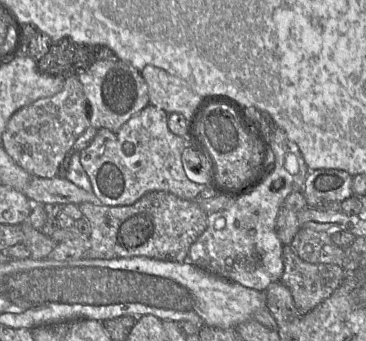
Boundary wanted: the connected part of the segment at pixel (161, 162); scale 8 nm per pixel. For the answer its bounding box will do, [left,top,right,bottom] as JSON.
[80,105,207,206]

